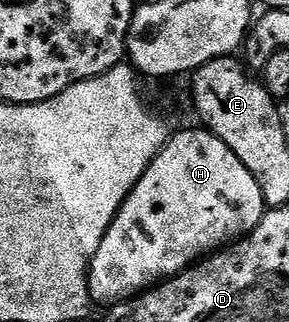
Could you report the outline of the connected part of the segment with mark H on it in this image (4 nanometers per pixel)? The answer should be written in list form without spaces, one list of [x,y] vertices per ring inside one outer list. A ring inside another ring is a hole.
[[[198,127],[190,128],[187,132],[175,131],[171,135],[166,145],[160,150],[160,154],[148,166],[148,170],[144,170],[140,182],[136,182],[136,186],[120,206],[116,218],[108,226],[108,230],[100,242],[100,250],[96,250],[96,254],[90,263],[90,299],[95,305],[113,306],[134,299],[135,296],[153,288],[154,285],[160,284],[163,280],[168,280],[171,276],[183,272],[190,265],[198,263],[199,260],[209,256],[211,252],[217,252],[219,248],[233,244],[235,240],[241,240],[262,221],[262,216],[268,210],[268,205],[262,197],[262,191],[256,182],[256,178],[252,178],[248,166],[244,166],[244,162],[240,162],[240,158],[236,158],[236,154],[232,154],[232,150],[228,150],[228,146],[224,146],[224,142],[220,142],[220,138],[216,138],[205,127]]]

